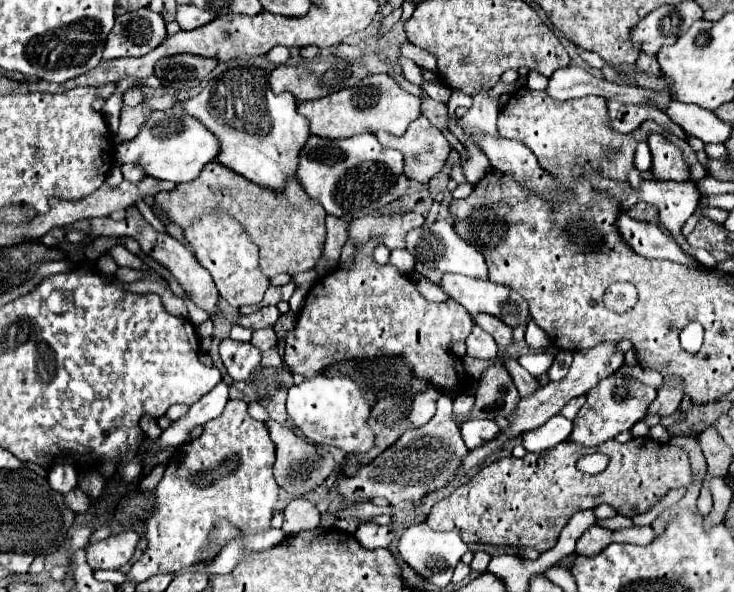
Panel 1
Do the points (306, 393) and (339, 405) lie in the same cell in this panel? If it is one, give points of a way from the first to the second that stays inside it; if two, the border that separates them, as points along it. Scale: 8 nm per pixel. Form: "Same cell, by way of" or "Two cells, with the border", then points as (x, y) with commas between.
Same cell, by way of (323, 392)

